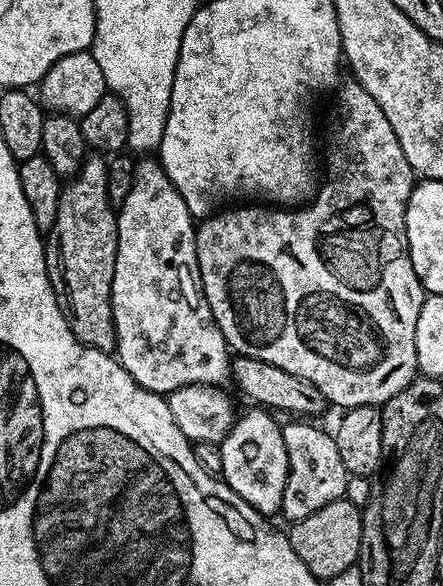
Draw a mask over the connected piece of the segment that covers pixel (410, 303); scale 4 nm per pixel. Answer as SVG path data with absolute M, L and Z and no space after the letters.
M346 80L345 86L342 84L336 90L337 93L337 109L341 112L341 126L337 129L337 138L333 141L333 150L329 153L329 162L324 162L323 177L319 188L312 201L308 202L304 207L262 207L257 203L241 203L236 207L225 207L220 211L204 218L196 226L197 231L197 266L201 272L201 290L207 299L207 303L211 307L211 315L215 315L215 323L219 327L219 331L223 331L225 342L229 344L230 350L234 354L242 357L250 357L251 359L263 359L263 363L272 363L274 367L283 367L283 371L287 371L287 375L299 375L299 379L307 379L307 383L311 383L311 387L317 387L321 394L325 396L326 402L330 406L342 405L341 409L348 411L353 408L361 408L364 405L372 405L380 407L385 402L390 401L395 395L399 395L399 391L403 391L403 387L407 387L418 376L419 370L416 361L415 347L415 325L419 323L420 308L426 299L425 288L419 283L419 279L415 275L415 267L411 267L411 259L409 258L409 248L407 247L407 235L405 234L405 216L407 215L407 199L411 199L411 191L415 184L415 174L411 163L407 163L407 155L403 155L403 147L399 147L399 139L395 139L395 131L391 131L391 123L387 123L387 115L383 115L383 107L379 107L379 103L375 103L375 99L371 99L371 95L367 95L367 91L358 81Z

